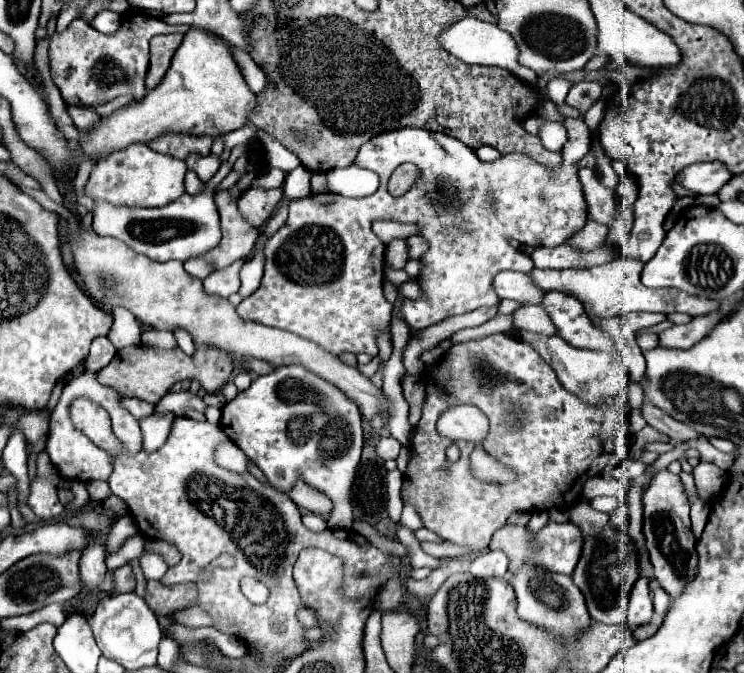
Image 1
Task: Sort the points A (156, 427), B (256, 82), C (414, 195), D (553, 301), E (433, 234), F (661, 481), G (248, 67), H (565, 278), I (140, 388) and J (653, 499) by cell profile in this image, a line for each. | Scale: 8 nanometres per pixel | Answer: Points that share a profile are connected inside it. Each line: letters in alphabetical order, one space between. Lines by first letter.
A
B G
C E
D
F J
H
I

